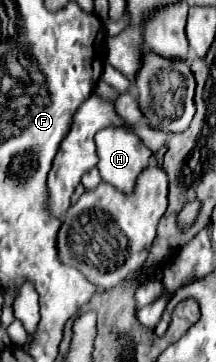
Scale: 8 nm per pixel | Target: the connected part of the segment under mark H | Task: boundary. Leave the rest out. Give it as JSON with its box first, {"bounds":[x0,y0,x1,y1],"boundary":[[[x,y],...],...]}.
{"bounds":[95,126,151,192],"boundary":[[[109,126],[95,134],[97,144],[97,156],[99,156],[99,172],[103,182],[119,188],[121,192],[131,192],[135,184],[135,176],[143,168],[147,168],[147,162],[151,158],[151,150],[141,144],[139,136],[135,134],[135,126]]]}

